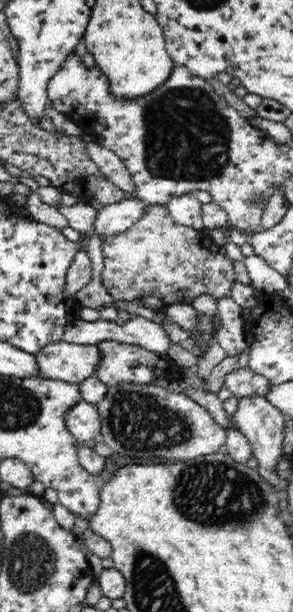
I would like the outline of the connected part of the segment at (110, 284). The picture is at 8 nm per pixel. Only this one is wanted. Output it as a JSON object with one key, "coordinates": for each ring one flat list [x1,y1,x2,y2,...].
{"coordinates":[[148,205,144,212,144,216,126,231,103,241,101,280,112,297,120,301,143,304,155,311,164,311,172,303,188,305,200,293,210,293,216,299,231,295,235,275,233,261,226,256,225,246,216,244,206,231,176,224,168,208,162,205]]}

